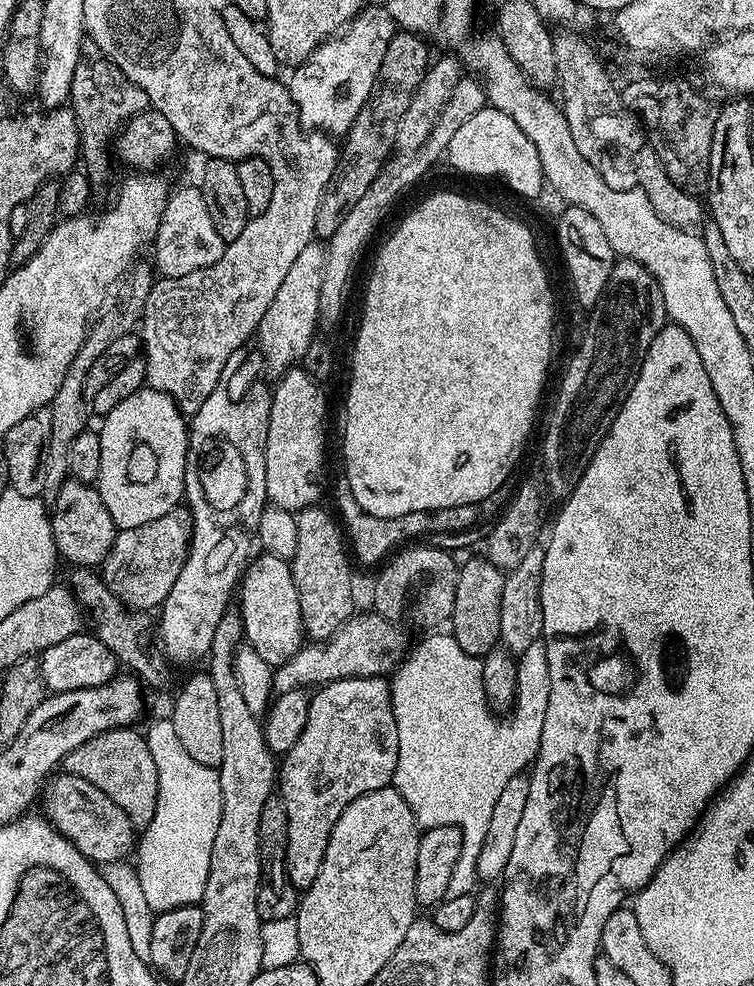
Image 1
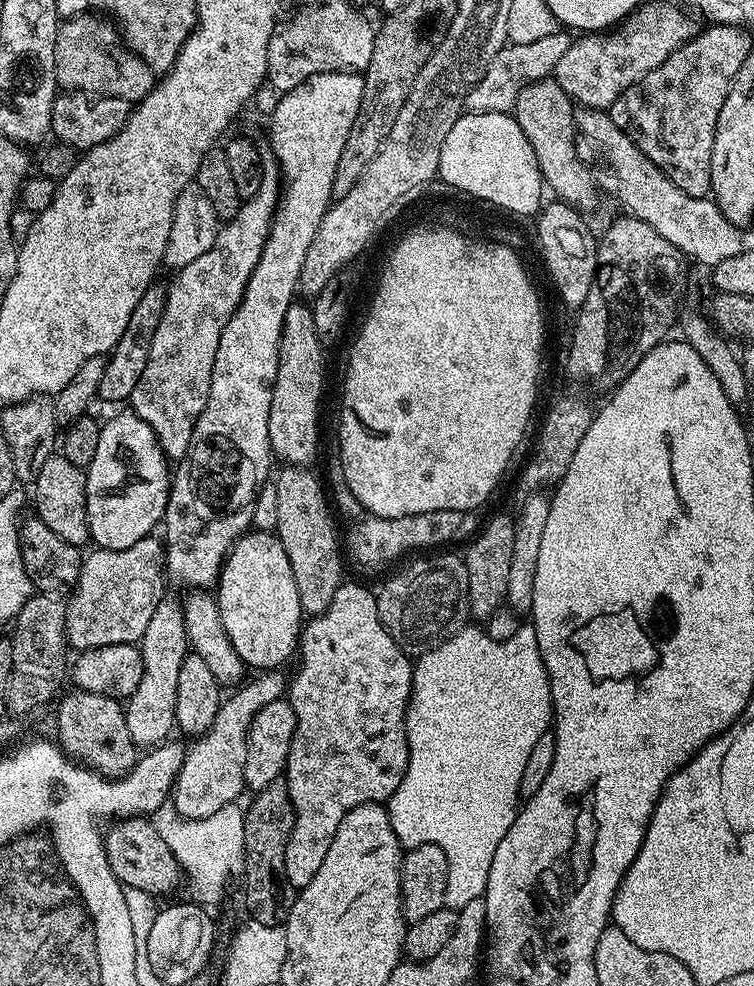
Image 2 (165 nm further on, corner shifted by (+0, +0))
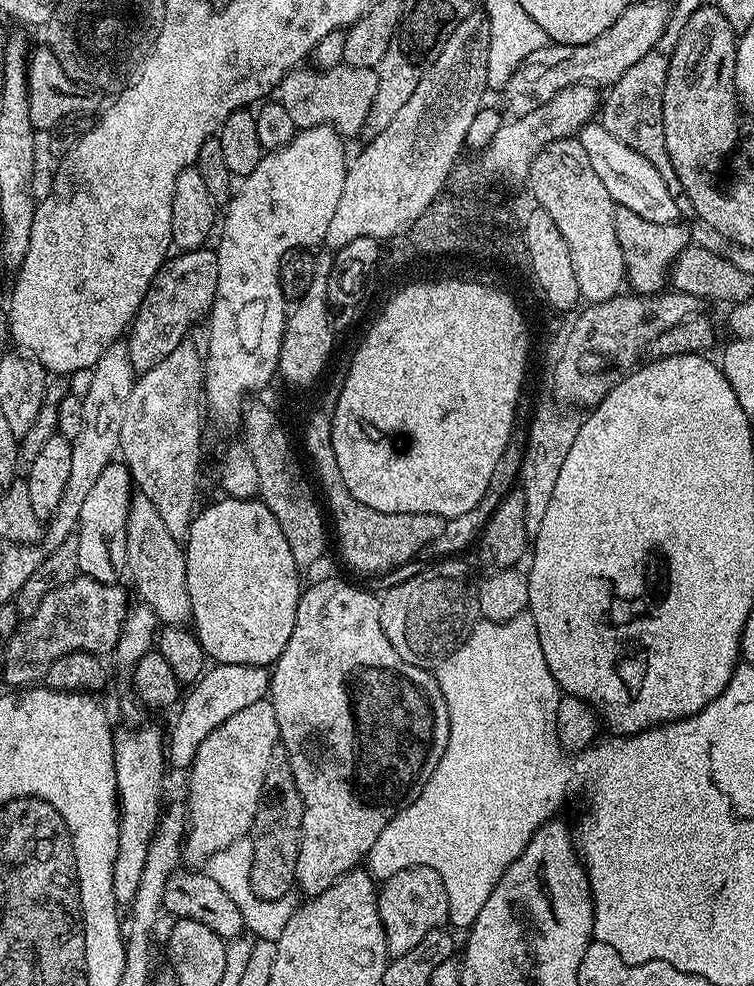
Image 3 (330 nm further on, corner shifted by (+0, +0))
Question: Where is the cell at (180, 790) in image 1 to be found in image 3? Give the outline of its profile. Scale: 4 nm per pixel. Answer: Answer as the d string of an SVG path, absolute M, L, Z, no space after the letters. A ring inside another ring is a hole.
M245 838L238 842L230 842L230 846L226 846L226 850L218 850L218 854L214 854L206 862L206 871L210 878L214 878L214 882L218 882L218 886L222 886L222 890L226 890L226 894L230 894L234 906L238 906L238 910L242 914L245 929L249 933L252 931L251 935L257 941L275 942L282 934L282 930L286 930L286 922L290 922L290 918L296 913L298 904L297 901L292 901L291 895L277 900L267 900L254 894L250 886L250 866L253 862L254 846L251 839Z

